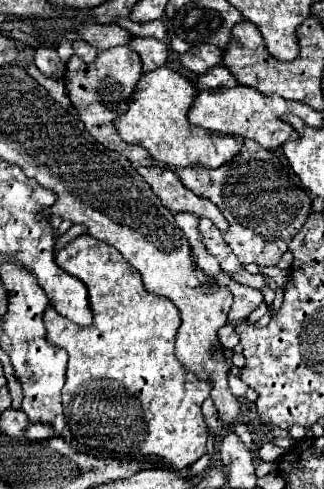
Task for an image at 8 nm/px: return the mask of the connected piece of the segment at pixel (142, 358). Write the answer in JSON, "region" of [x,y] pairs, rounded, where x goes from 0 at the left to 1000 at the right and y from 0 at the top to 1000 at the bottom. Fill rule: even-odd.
{"region":[[[250,479],[225,487],[201,507],[176,515],[170,532],[182,548],[213,556],[219,564],[238,564],[269,585],[275,630],[287,634],[287,658],[262,671],[225,667],[225,658],[170,642],[157,626],[139,634],[139,650],[133,650],[145,671],[145,695],[170,708],[188,708],[213,724],[207,781],[194,789],[194,838],[201,838],[207,871],[225,888],[225,904],[275,916],[318,912],[318,924],[355,937],[491,933],[528,957],[571,961],[633,928],[639,867],[620,847],[620,826],[645,810],[645,798],[657,789],[645,789],[645,781],[620,781],[608,769],[577,765],[571,748],[546,740],[540,683],[559,663],[546,626],[515,609],[460,601],[441,589],[429,556],[410,544],[398,544],[380,532],[380,524],[361,519],[361,511],[349,511],[349,503],[293,491],[275,479]],[[318,777],[343,781],[343,789],[367,789],[367,793],[336,793],[336,806],[349,802],[349,810],[312,818],[312,810],[324,806],[299,806],[293,818],[256,818],[281,802],[275,793],[324,789]]]}

